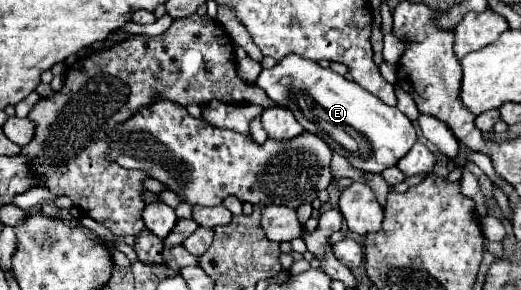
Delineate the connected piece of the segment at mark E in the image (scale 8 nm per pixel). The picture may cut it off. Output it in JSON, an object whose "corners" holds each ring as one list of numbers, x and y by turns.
{"corners":[[287,55,273,69,263,69,255,83,275,105,293,111,307,133,319,135,319,139,335,153,343,155,355,169,381,173,383,169,397,165,417,141,413,123,397,107,385,105,355,81,347,81,343,75,325,69,315,61,307,61,301,55]]}

